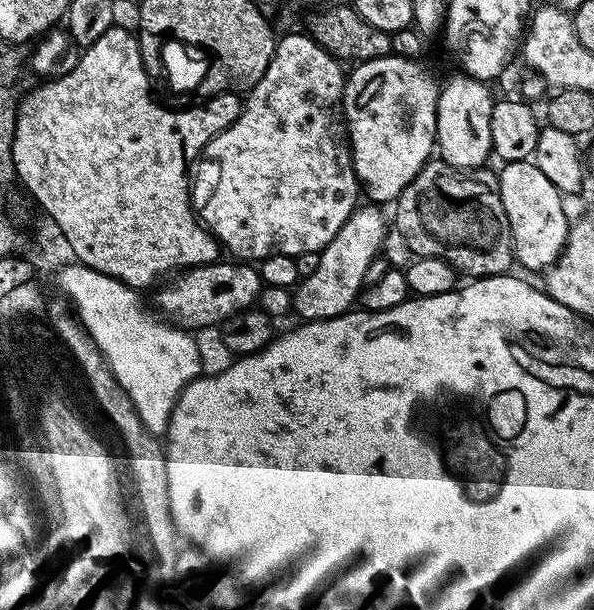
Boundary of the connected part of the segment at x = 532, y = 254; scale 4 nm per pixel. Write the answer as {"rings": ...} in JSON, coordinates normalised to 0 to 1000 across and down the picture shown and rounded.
{"rings":[[[899,264],[857,266],[837,285],[843,334],[850,334],[850,354],[857,361],[860,392],[867,408],[867,430],[887,443],[918,446],[939,426],[955,398],[955,344],[948,339],[949,320],[904,275]]]}

